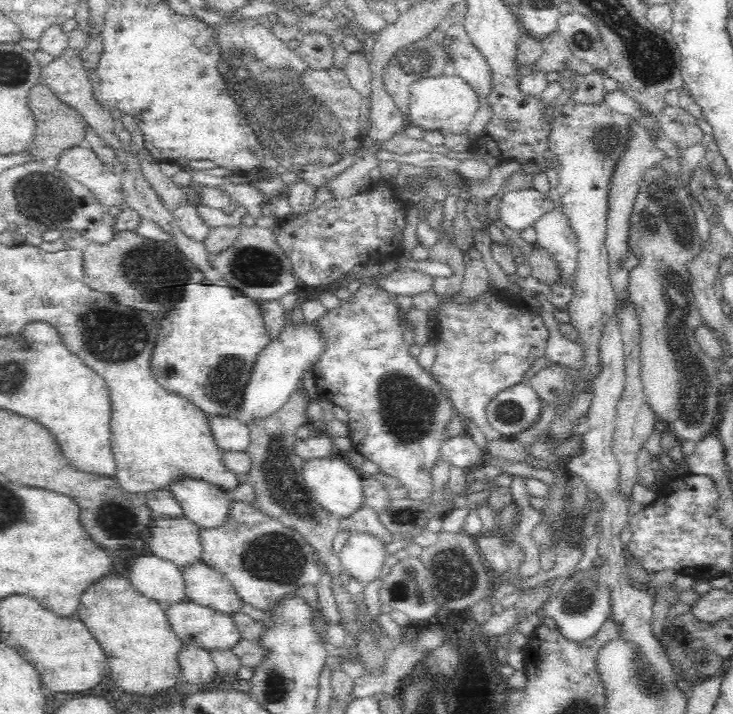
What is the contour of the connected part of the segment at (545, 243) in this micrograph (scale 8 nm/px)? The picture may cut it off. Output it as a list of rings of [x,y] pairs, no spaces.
[[[559,209],[543,214],[533,224],[538,248],[546,250],[560,265],[562,282],[570,280],[577,264],[577,238],[568,217]]]

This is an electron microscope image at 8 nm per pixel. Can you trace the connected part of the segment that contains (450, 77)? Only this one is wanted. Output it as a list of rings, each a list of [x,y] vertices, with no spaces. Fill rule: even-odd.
[[[449,71],[444,75],[420,78],[410,86],[411,98],[406,113],[408,125],[424,131],[440,131],[444,136],[462,135],[480,108],[480,95],[460,76]]]

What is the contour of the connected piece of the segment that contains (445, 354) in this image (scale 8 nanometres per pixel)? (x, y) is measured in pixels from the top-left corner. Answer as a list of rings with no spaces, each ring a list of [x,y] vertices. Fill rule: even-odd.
[[[443,299],[438,309],[438,342],[431,375],[440,382],[450,396],[454,409],[461,418],[469,418],[486,440],[504,440],[487,421],[487,406],[503,390],[524,382],[524,374],[532,364],[545,356],[549,330],[541,316],[516,305],[504,307],[500,300],[490,302],[464,302]]]

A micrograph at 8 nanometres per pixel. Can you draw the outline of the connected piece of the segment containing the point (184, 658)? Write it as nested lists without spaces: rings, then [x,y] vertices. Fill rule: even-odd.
[[[184,645],[179,654],[183,681],[199,685],[201,689],[211,688],[218,672],[211,653],[207,650]]]

